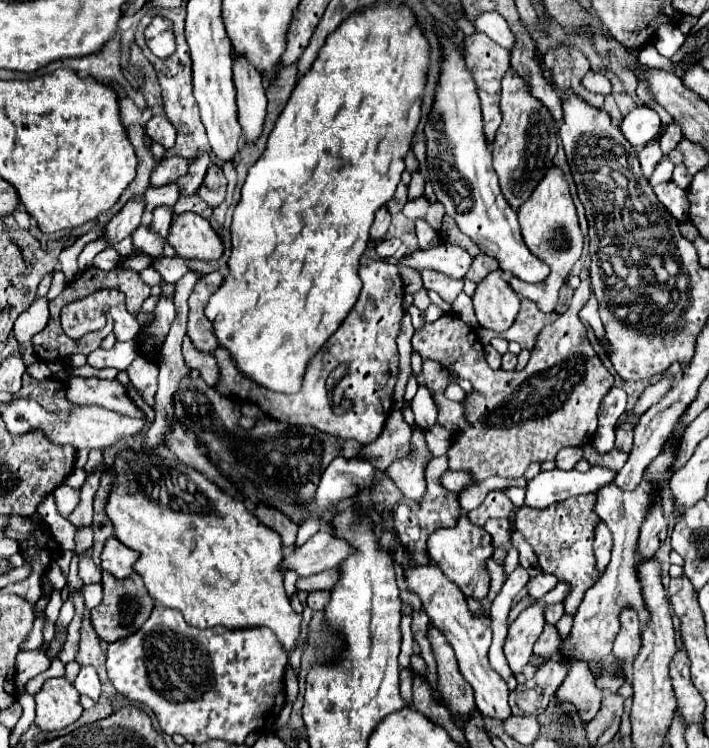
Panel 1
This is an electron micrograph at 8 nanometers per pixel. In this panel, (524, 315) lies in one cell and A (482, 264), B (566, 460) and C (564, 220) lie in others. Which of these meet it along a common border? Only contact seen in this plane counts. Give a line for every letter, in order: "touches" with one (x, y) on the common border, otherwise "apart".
A: apart
B: apart
C: touches (536, 305)

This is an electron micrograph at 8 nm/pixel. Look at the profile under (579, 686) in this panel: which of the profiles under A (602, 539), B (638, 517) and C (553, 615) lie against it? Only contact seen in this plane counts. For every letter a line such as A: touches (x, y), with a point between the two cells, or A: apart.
A: apart
B: touches (586, 659)
C: apart

